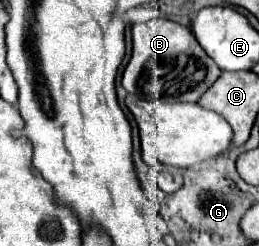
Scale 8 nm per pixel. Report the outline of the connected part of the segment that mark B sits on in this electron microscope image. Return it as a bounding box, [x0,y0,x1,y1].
[122,17,220,103]

